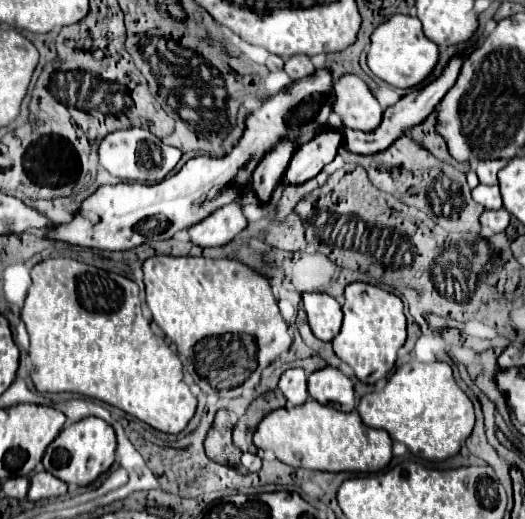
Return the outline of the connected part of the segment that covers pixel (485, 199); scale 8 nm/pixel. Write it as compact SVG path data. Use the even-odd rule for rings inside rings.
M478 184L478 186L472 190L472 198L474 198L474 202L478 202L480 206L484 206L486 210L500 210L500 208L502 208L502 198L500 198L498 186Z

